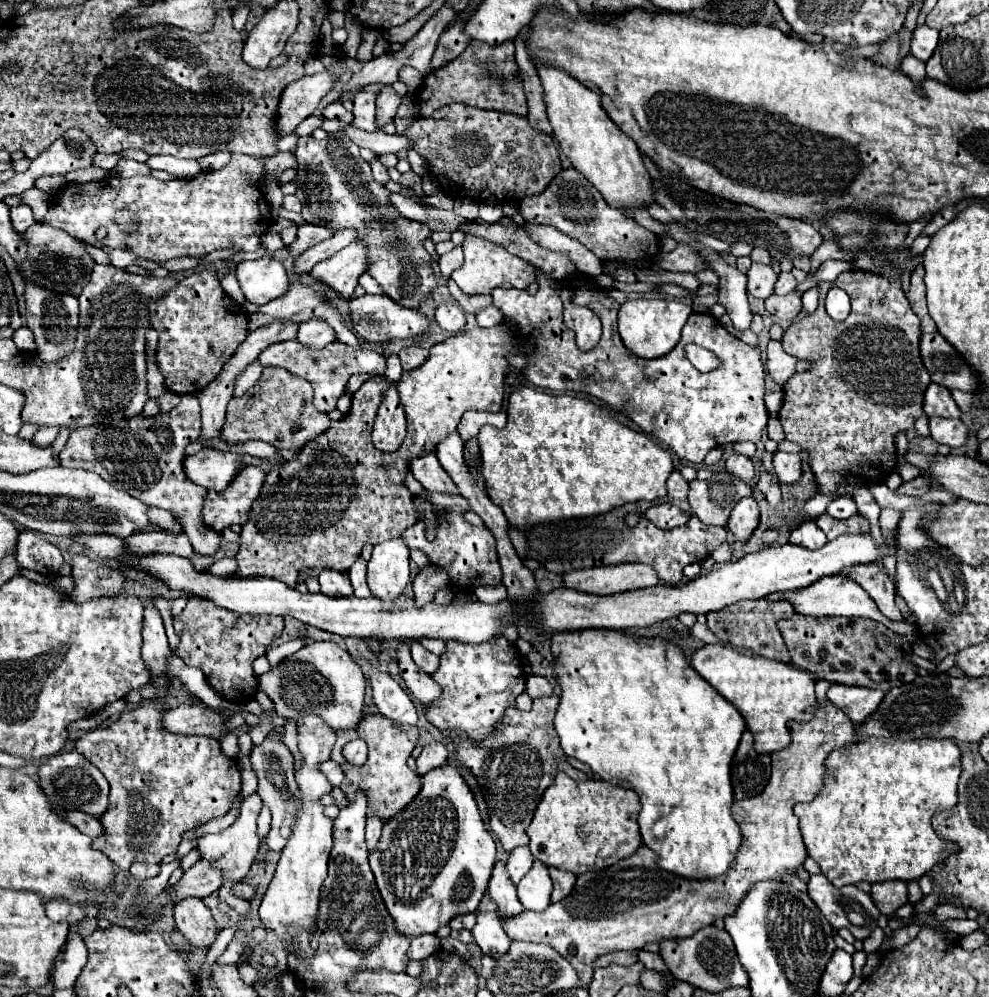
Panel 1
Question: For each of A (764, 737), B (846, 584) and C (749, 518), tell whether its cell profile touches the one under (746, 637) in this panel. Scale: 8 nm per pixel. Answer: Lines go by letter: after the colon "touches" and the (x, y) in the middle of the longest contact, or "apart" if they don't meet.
A: touches (771, 658)
B: touches (785, 600)
C: apart

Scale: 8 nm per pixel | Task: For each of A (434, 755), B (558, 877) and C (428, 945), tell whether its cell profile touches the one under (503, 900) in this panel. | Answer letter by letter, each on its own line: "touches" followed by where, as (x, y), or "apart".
A: apart
B: apart
C: apart

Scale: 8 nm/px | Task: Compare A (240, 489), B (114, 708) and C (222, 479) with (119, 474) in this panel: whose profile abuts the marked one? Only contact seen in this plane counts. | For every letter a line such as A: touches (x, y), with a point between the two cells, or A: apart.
A: touches (201, 517)
B: apart
C: touches (188, 478)

